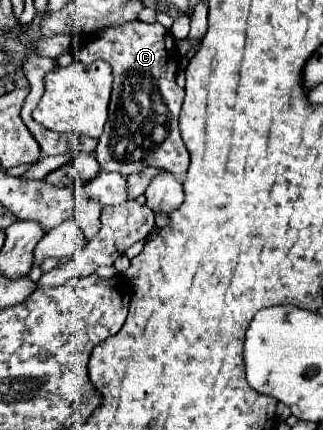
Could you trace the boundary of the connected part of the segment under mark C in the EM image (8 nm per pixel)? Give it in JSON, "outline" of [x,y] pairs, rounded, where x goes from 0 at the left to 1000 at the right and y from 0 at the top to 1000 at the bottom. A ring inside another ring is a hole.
{"outline":[[[440,49],[316,63],[279,81],[272,100],[235,100],[217,119],[254,147],[316,137],[347,156],[353,188],[334,281],[297,342],[297,374],[316,393],[396,412],[452,388],[526,393],[539,384],[533,356],[582,356],[551,300],[551,267],[570,235],[570,207],[545,198],[551,114],[520,67],[495,53],[458,58]]]}

